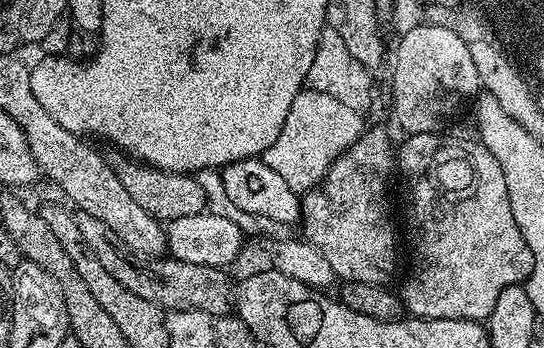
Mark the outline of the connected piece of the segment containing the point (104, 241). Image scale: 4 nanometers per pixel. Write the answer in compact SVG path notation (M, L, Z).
M78 212L76 219L79 231L89 245L90 251L99 259L99 263L103 263L106 271L111 271L111 275L115 275L115 279L119 279L119 283L127 287L127 291L153 301L165 311L194 309L208 313L214 319L224 317L230 312L235 301L235 285L234 282L229 282L229 277L225 274L228 272L224 268L216 269L206 265L165 259L160 262L162 263L160 277L155 270L145 266L148 264L130 256L119 244L117 236L103 223L99 223L99 219L83 212Z

